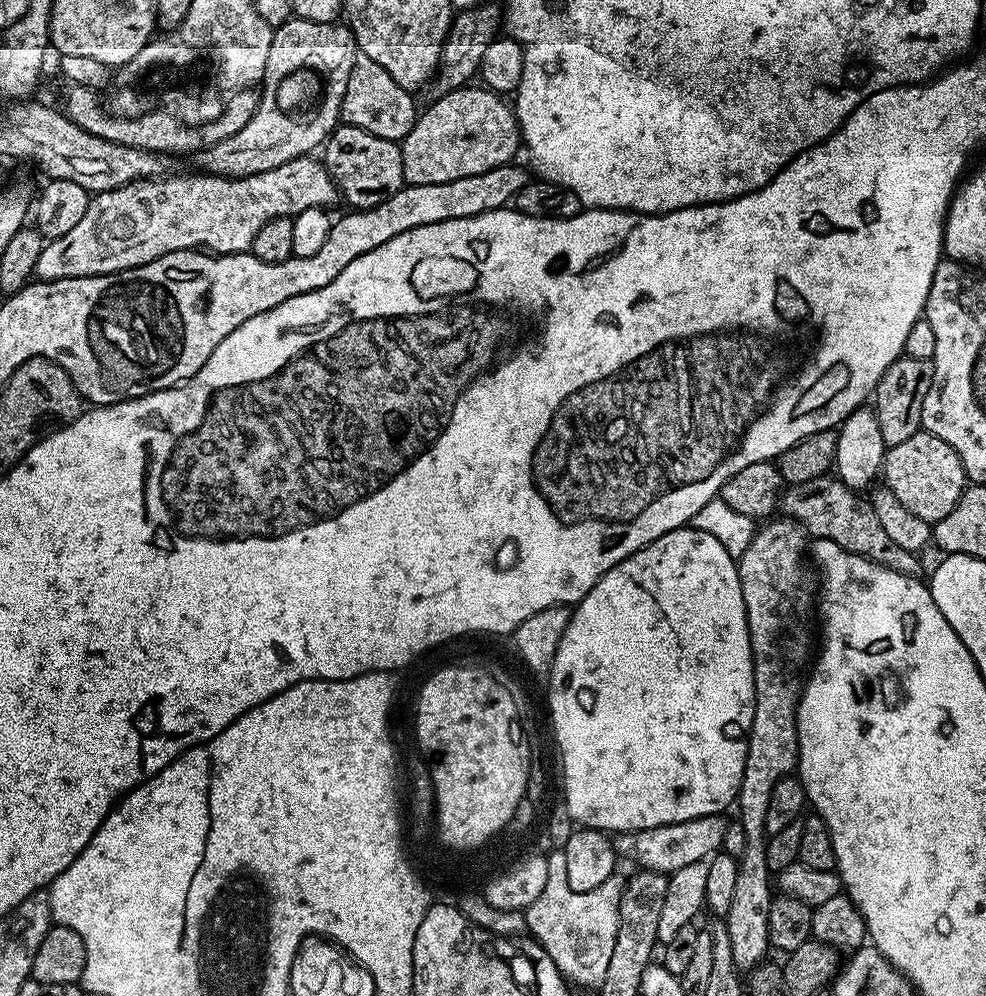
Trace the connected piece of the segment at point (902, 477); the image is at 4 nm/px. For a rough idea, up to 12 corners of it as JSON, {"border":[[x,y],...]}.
{"border":[[923,430],[884,454],[883,483],[934,525],[966,487],[958,454]]}

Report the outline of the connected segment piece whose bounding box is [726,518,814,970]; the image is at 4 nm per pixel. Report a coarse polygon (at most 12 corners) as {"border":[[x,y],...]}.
{"border":[[773,519],[738,557],[754,722],[736,795],[746,850],[736,967],[770,952],[766,810],[800,763],[814,660],[806,533]]}

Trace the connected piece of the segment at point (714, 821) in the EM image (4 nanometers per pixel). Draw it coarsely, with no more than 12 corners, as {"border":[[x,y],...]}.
{"border":[[707,816],[617,833],[621,859],[669,876],[723,847],[727,819]]}

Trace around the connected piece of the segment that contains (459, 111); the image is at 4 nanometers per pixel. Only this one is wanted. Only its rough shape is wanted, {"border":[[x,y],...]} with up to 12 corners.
{"border":[[483,86],[421,111],[400,144],[409,185],[509,163],[513,105]]}

